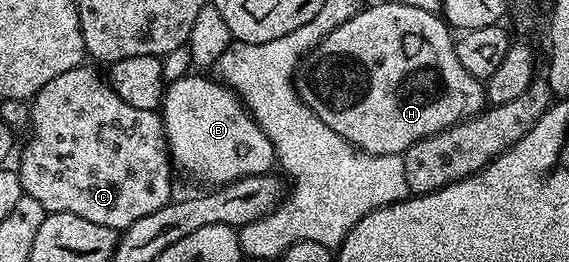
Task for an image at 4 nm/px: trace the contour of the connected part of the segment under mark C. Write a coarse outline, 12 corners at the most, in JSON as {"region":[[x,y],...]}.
{"region":[[88,65],[30,100],[24,195],[116,233],[172,202],[159,111]]}

